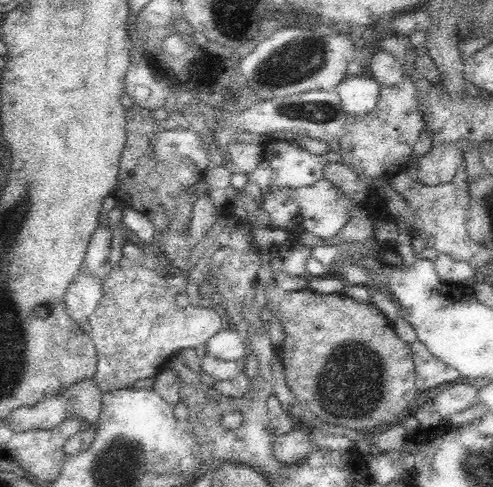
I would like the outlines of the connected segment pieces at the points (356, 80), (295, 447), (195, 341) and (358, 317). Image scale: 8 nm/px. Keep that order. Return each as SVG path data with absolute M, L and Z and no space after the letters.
M367 73L346 78L335 88L342 108L347 113L363 115L370 112L378 102L379 83Z
M294 427L280 436L275 437L272 442L272 453L283 465L292 464L302 460L306 454L312 452L312 435L309 430Z
M122 256L117 264L112 264L112 271L103 282L100 303L86 320L92 327L90 336L97 352L97 369L92 379L103 394L119 388L132 387L139 380L157 375L181 350L198 348L223 330L223 319L213 306L202 308L189 305L180 308L175 302L175 294L166 286L166 277L158 276L154 271Z
M272 284L266 290L266 293L268 293L268 301L270 301L270 313L274 314L280 320L284 328L284 333L286 333L286 339L278 350L279 358L285 370L285 381L295 396L294 400L298 400L302 407L305 407L314 415L314 418L318 417L322 422L329 423L330 425L342 425L352 428L352 430L356 430L358 433L364 435L383 431L392 425L404 424L406 418L403 413L411 406L418 392L415 387L416 371L414 361L412 360L412 352L408 344L396 335L392 323L386 319L386 316L370 300L367 302L358 302L354 298L350 298L350 296L343 295L342 293L317 294L309 288L287 292L279 288L276 284Z

